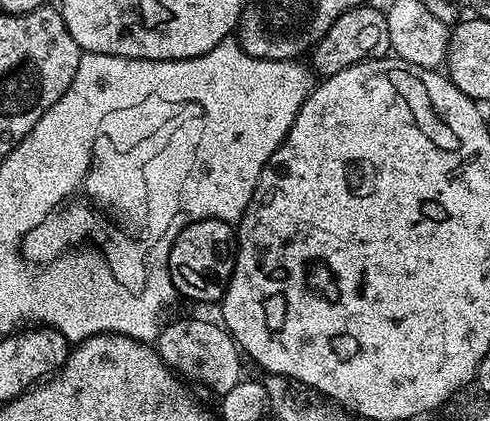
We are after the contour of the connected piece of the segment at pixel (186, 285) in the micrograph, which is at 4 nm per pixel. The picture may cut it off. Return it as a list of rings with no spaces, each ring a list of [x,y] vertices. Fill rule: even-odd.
[[[205,219],[185,226],[169,251],[167,270],[176,294],[191,301],[222,302],[235,270],[236,248],[237,233],[232,222]]]

